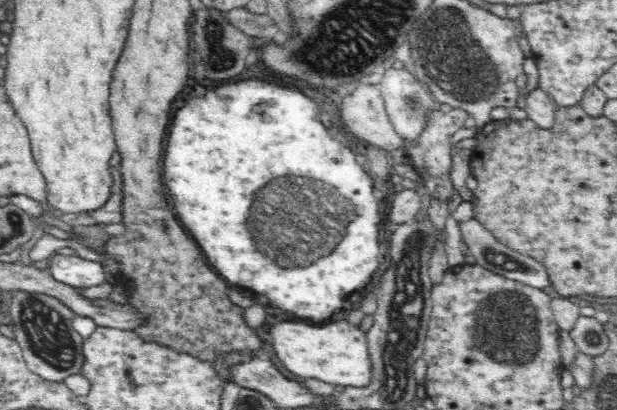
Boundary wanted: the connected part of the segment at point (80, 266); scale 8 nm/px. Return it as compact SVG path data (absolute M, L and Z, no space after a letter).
M57 254L48 270L58 281L78 290L90 289L106 282L103 266L99 262L85 260L80 256Z

